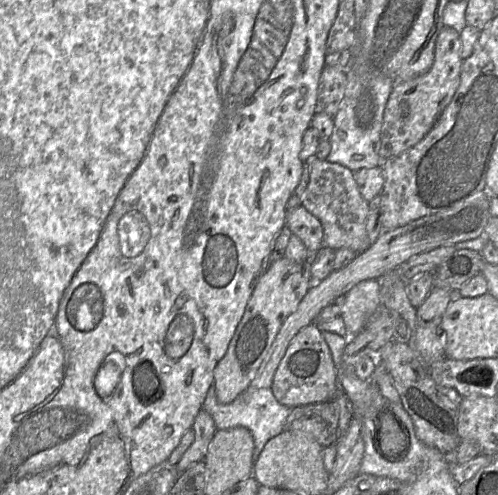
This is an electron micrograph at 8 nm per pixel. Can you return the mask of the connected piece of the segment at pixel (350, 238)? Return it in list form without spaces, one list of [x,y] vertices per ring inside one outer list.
[[[318,158],[308,159],[309,183],[301,205],[318,218],[323,227],[323,245],[334,249],[348,248],[360,254],[372,244],[366,231],[369,202],[360,194],[354,172],[338,164]]]

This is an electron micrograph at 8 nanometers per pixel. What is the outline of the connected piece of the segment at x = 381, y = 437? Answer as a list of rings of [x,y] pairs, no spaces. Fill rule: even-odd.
[[[382,412],[378,416],[378,451],[384,456],[395,457],[407,451],[405,437],[400,423],[391,412]]]

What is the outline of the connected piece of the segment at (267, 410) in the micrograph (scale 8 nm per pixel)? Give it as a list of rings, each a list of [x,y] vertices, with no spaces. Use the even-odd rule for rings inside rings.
[[[214,383],[208,389],[202,409],[211,415],[217,430],[227,430],[241,426],[251,432],[254,440],[254,463],[265,444],[285,430],[287,417],[292,410],[292,408],[282,405],[277,401],[271,388],[255,389],[251,386],[248,386],[233,402],[220,404],[216,398]]]

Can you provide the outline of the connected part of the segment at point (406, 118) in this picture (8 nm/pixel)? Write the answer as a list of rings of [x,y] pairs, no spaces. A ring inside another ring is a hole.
[[[443,26],[436,39],[432,67],[423,75],[396,82],[383,115],[379,150],[383,161],[396,157],[416,145],[435,125],[459,87],[463,62],[460,52],[460,33],[453,28]]]

